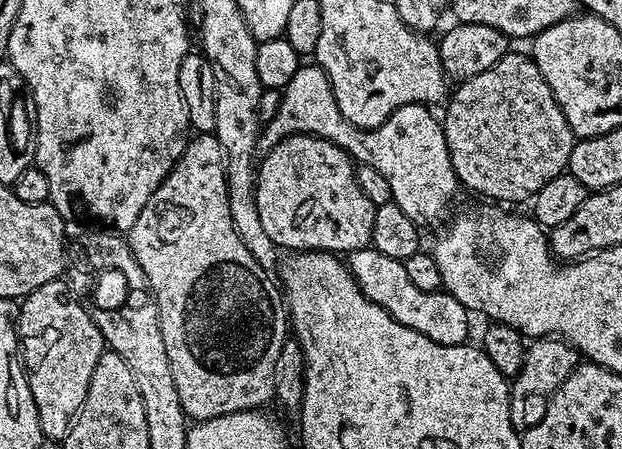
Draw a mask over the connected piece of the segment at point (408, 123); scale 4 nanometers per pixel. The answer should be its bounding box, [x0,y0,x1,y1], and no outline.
[253,63,460,226]

